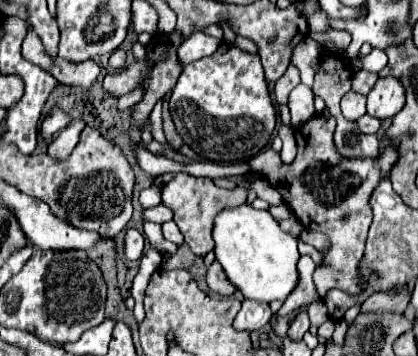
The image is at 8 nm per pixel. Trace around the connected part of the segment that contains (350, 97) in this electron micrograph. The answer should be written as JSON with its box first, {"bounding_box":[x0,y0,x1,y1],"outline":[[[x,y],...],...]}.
{"bounding_box":[340,91,366,121],"outline":[[[348,91],[342,97],[340,107],[342,107],[342,115],[348,117],[348,121],[356,121],[358,117],[362,117],[366,113],[366,97],[360,95],[360,93]]]}

